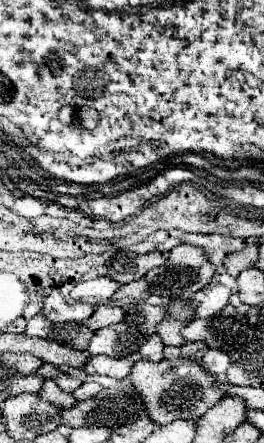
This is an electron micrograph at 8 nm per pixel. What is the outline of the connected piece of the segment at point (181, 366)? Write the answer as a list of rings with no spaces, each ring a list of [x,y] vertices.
[[[176,358],[176,360],[162,360],[158,364],[148,360],[138,360],[130,370],[130,384],[140,394],[146,416],[156,424],[164,426],[172,420],[198,420],[204,410],[208,410],[212,404],[216,404],[224,394],[212,386],[214,376],[200,368],[198,362]]]

